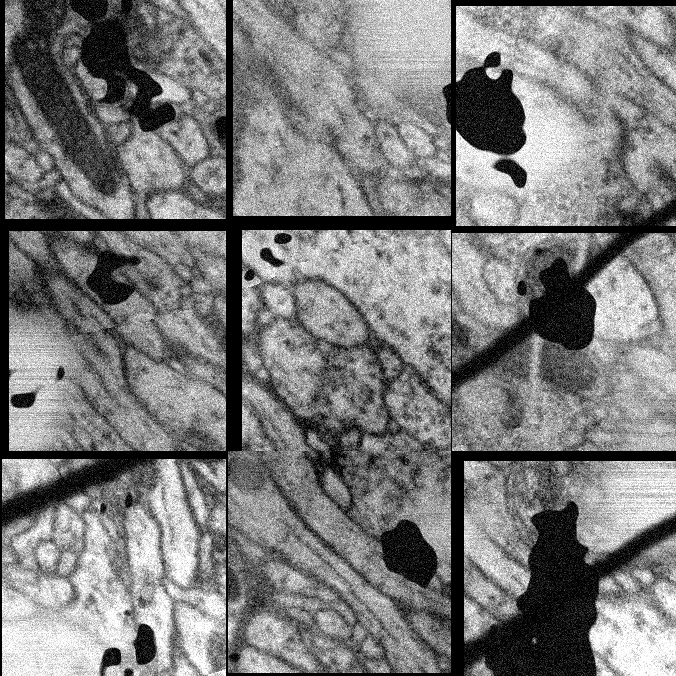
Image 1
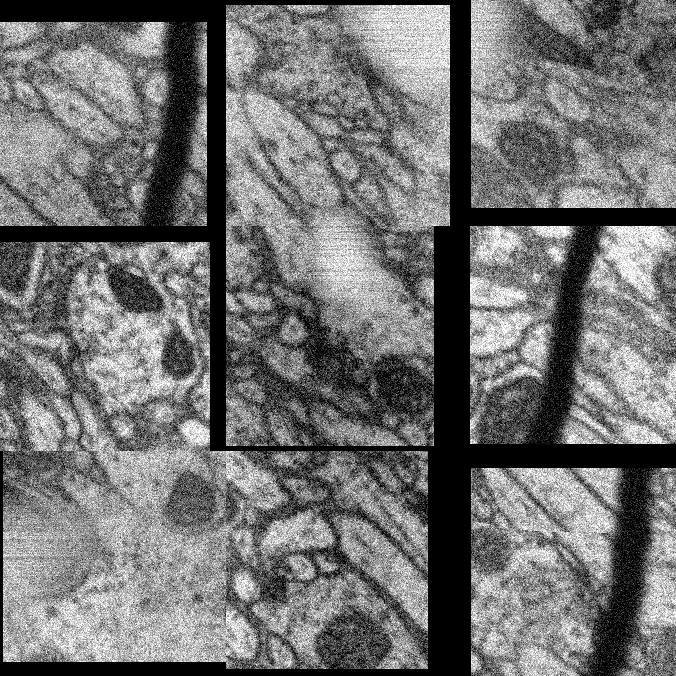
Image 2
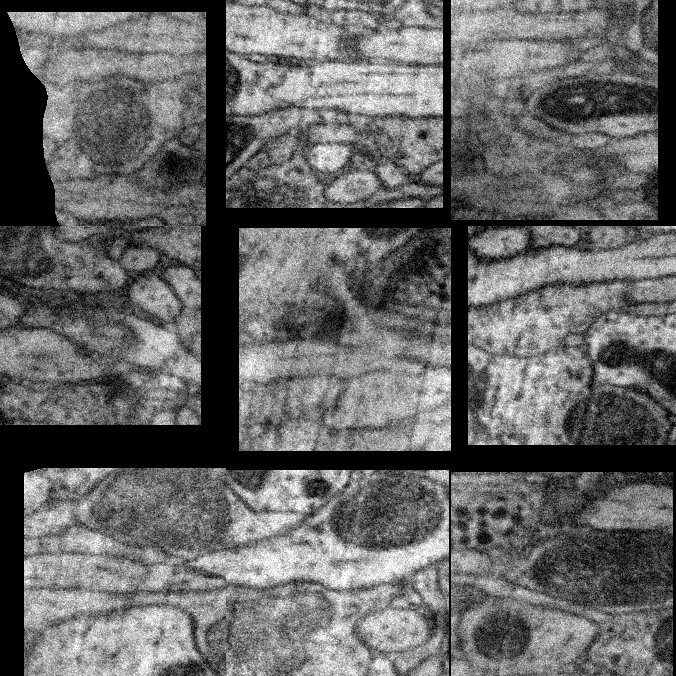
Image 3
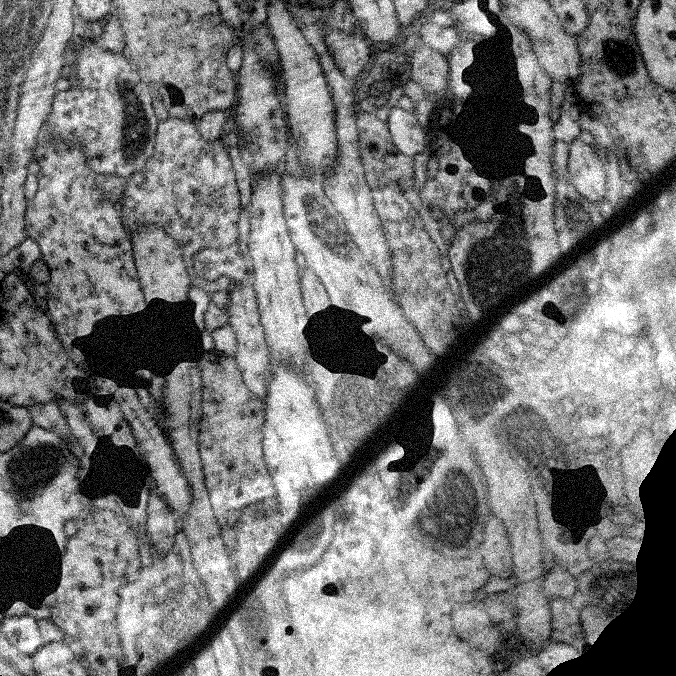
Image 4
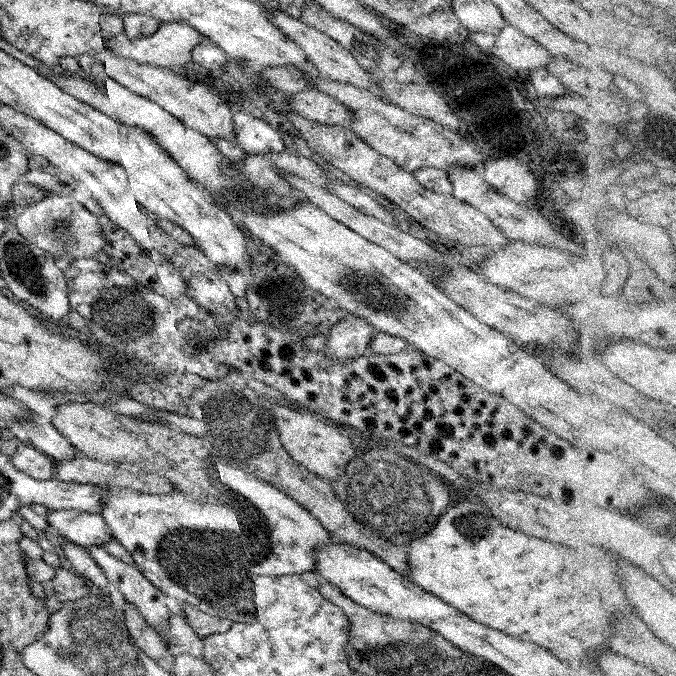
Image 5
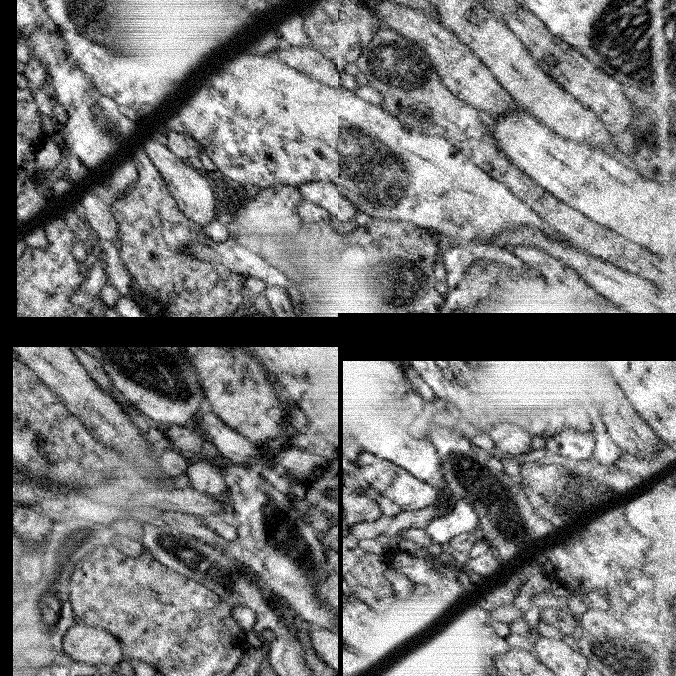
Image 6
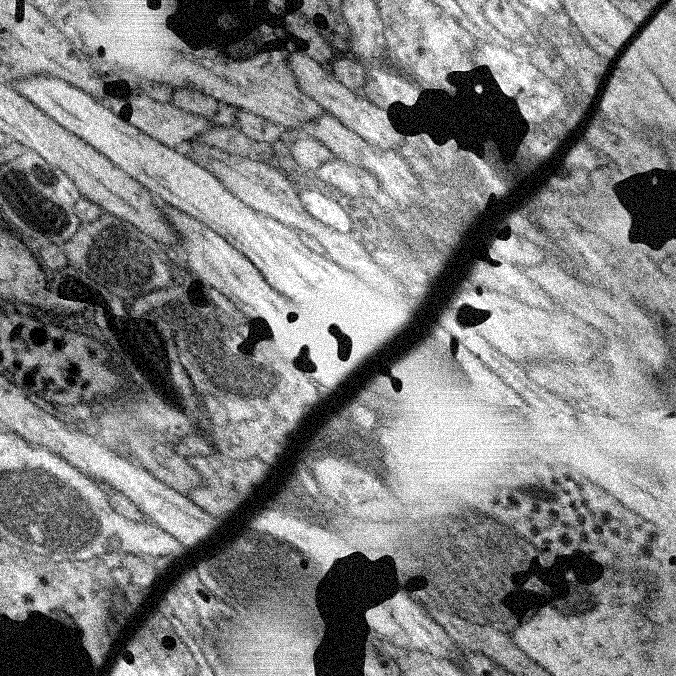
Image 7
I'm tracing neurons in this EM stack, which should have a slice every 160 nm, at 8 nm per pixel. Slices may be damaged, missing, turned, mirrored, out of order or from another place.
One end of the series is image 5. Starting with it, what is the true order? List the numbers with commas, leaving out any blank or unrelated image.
5, 7, 3, 2, 4, 1, 6

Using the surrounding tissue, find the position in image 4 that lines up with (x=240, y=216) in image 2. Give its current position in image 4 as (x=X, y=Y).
(x=515, y=237)

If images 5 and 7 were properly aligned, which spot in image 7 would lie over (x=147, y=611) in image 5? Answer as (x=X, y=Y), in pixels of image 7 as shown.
(x=204, y=622)

